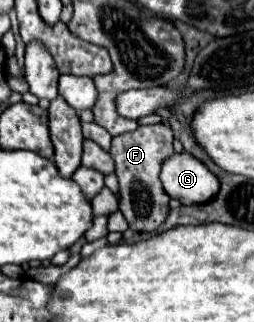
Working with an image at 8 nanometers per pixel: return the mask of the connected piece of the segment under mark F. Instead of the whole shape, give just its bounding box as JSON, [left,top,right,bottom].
[111,123,173,231]

